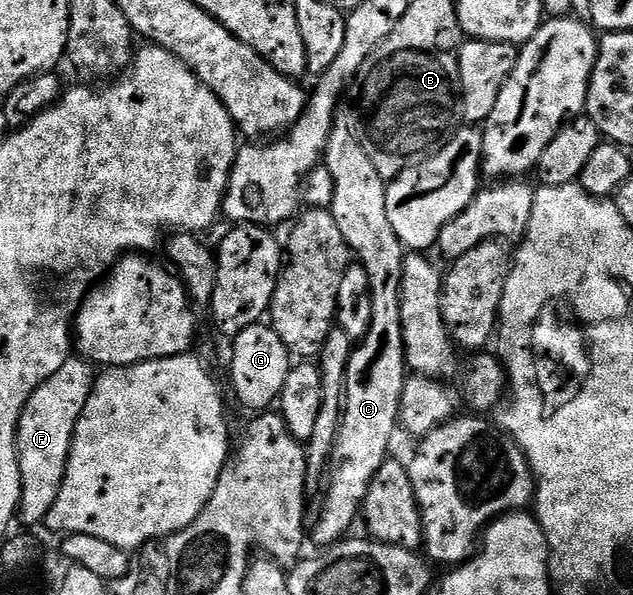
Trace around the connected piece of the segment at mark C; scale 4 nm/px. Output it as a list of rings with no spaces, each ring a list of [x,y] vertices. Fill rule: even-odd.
[[[347,106],[336,109],[336,116],[332,119],[332,129],[328,146],[324,151],[323,167],[330,170],[334,178],[334,198],[330,205],[331,214],[334,216],[338,227],[342,230],[342,238],[345,240],[351,255],[366,270],[366,278],[370,278],[370,294],[372,305],[370,306],[370,330],[352,349],[352,357],[346,366],[346,386],[344,387],[344,410],[340,413],[340,425],[338,426],[338,438],[334,442],[334,450],[330,454],[326,483],[324,488],[324,501],[320,504],[320,517],[316,525],[311,525],[310,540],[317,544],[317,549],[330,548],[339,544],[349,535],[352,523],[357,523],[361,515],[364,499],[370,490],[370,482],[374,474],[390,458],[388,452],[392,448],[392,439],[398,432],[400,419],[400,403],[402,402],[402,390],[408,380],[410,369],[408,361],[404,358],[404,339],[402,338],[402,302],[400,291],[402,290],[402,270],[406,249],[398,234],[394,234],[394,226],[390,226],[390,218],[386,218],[386,181],[378,174],[378,166],[370,162],[370,154],[366,154],[366,146],[360,141],[360,125],[355,111]]]

